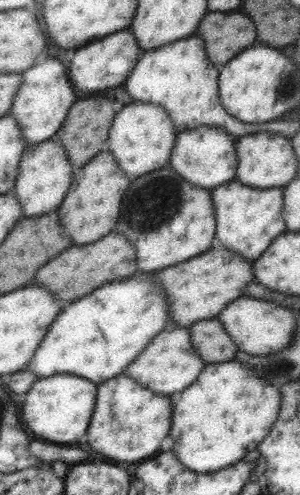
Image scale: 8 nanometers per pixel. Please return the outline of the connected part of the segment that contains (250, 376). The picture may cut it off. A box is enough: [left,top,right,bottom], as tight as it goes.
[171,362,281,472]

